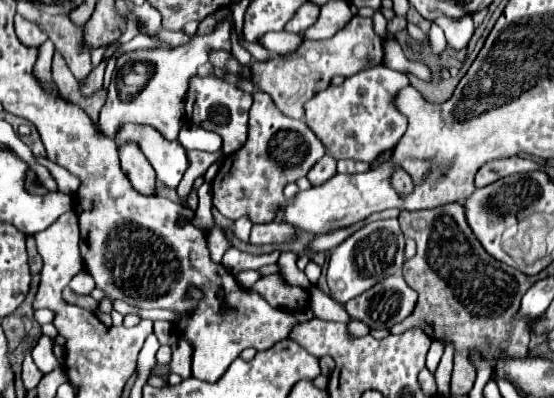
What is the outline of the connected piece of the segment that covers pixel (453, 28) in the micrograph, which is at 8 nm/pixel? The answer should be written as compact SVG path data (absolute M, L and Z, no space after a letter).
M465 16L465 18L437 18L435 24L439 24L447 36L447 44L453 46L455 50L461 50L469 44L471 36L473 36L473 16Z

